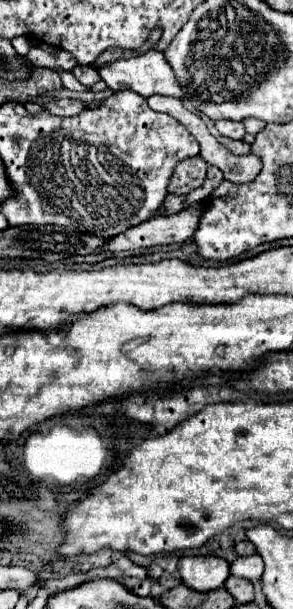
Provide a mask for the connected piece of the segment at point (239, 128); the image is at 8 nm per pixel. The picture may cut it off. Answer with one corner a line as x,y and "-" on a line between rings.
219,120
215,122
217,130
223,134
223,136
229,136
229,138
235,138
235,140
241,140
245,136
245,128
241,122
233,122
233,120

